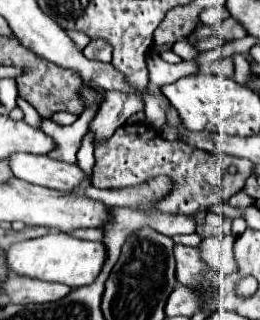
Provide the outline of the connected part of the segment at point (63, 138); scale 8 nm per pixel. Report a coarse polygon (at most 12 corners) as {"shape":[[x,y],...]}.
{"shape":[[89,105],[73,125],[41,119],[41,131],[55,139],[51,159],[75,163],[81,139],[99,105]]}

